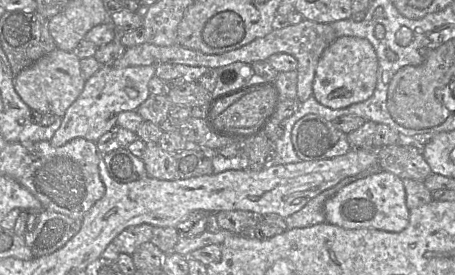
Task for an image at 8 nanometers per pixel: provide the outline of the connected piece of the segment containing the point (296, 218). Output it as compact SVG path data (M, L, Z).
M372 167L369 170L364 171L356 176L347 177L341 180L335 186L321 192L319 195L311 199L300 210L284 218L286 221L287 229L303 228L326 222L324 213L324 205L326 201L350 182L364 177L370 173L377 172L378 170L381 170L381 168Z

